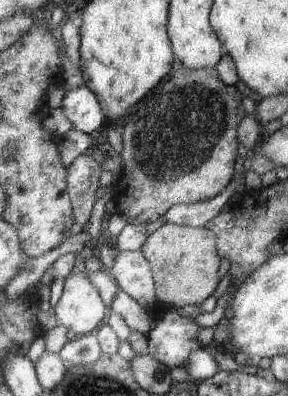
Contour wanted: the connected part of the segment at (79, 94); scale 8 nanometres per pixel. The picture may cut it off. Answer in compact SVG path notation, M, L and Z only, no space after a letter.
M87 86L64 90L59 108L77 131L91 134L97 125L103 123L103 109L99 99Z

